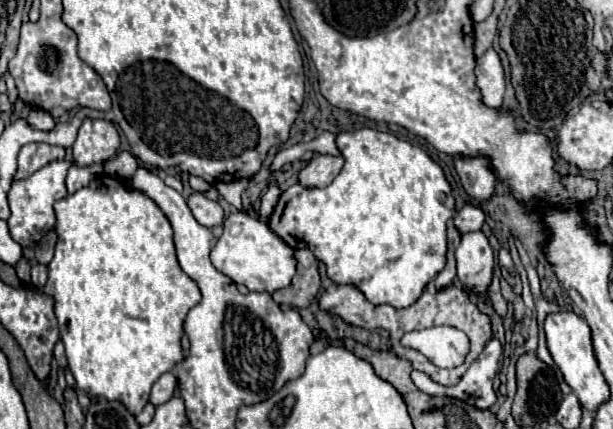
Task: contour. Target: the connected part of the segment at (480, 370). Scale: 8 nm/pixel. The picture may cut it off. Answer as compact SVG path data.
M493 338L491 346L485 346L485 350L469 366L469 370L463 374L463 378L455 386L439 386L439 382L435 382L429 374L423 374L423 372L413 372L411 380L425 394L459 398L477 408L491 408L497 402L497 394L493 390L493 380L497 374L501 350L503 348L501 348L499 340Z

